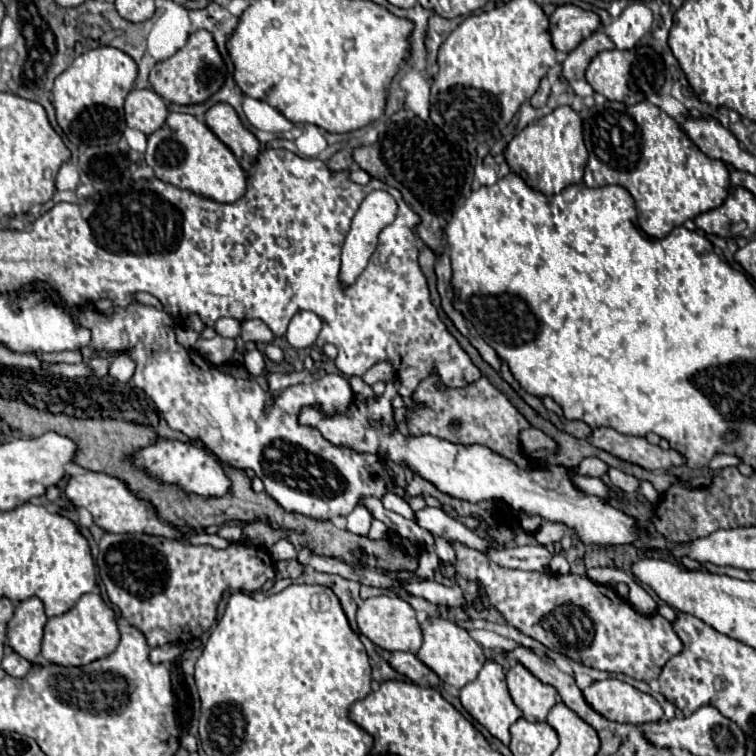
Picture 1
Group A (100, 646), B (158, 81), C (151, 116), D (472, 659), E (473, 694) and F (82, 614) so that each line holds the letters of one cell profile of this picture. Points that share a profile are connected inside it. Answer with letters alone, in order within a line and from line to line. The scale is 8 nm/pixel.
A F
B
C
D
E

